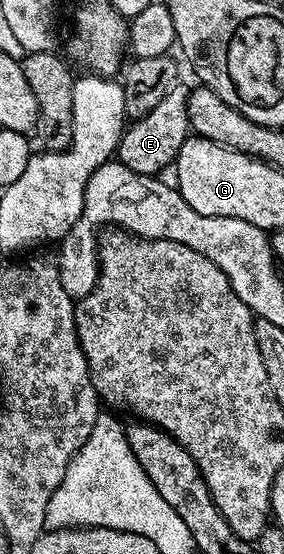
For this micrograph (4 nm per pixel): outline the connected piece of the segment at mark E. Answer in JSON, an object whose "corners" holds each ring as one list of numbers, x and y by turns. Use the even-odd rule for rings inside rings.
{"corners":[[178,86,141,119,134,119,124,129,121,142,117,147,115,156,120,163,125,164,131,170,135,170,144,176,156,176,168,164,174,163,183,146,183,142,191,135,189,119,187,118,187,98,189,92,184,87]]}

